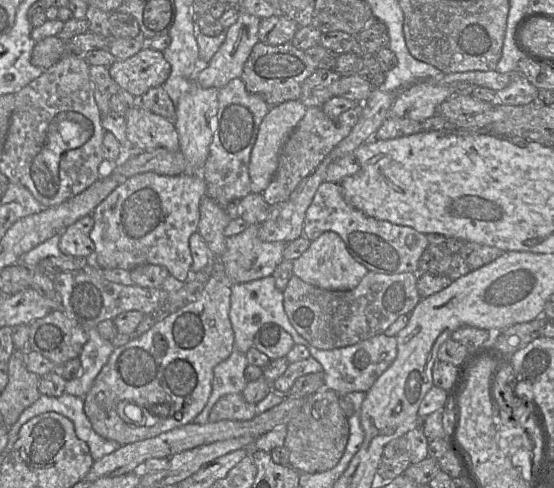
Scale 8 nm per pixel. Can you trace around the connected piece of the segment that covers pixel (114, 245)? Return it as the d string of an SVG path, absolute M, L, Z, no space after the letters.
M145 172L134 175L117 186L96 208L91 216L94 226L90 238L95 245L93 263L100 269L131 270L140 265L165 266L173 281L185 282L191 276L192 255L190 236L198 231L200 203L207 196L206 183L200 173L175 176Z

